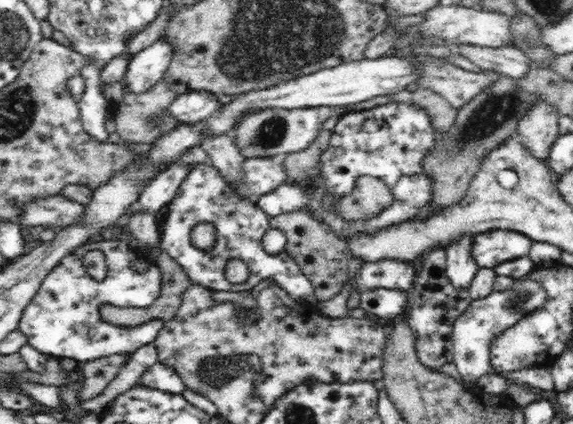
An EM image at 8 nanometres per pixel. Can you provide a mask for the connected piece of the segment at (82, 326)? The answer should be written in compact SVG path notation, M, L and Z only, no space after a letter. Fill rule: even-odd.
M113 239L99 242L89 242L73 250L73 253L63 257L51 271L45 276L40 285L39 291L33 296L31 303L25 307L23 317L18 326L19 334L25 335L29 340L29 346L47 357L55 359L73 359L78 364L84 364L95 359L111 357L111 355L131 355L151 345L163 329L164 322L161 319L153 319L133 328L117 326L113 323L103 321L101 318L101 307L109 304L112 307L135 307L149 309L155 300L160 296L161 291L161 270L154 262L140 255L139 252L125 241ZM88 251L102 251L106 262L106 277L103 281L97 281L85 270L83 258Z

